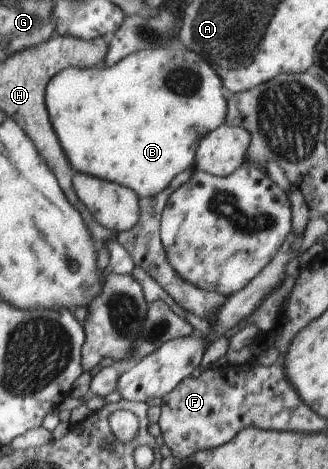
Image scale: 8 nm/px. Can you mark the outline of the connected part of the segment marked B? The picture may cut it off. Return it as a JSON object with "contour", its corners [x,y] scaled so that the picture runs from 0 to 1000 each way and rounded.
{"contour":[[[540,92],[485,100],[466,96],[457,104],[399,113],[341,143],[305,141],[302,145],[268,147],[204,143],[177,156],[180,162],[168,162],[168,171],[152,171],[155,188],[140,188],[140,230],[155,230],[152,254],[168,256],[165,279],[180,281],[177,296],[201,322],[201,333],[213,339],[213,350],[235,367],[299,375],[305,382],[345,386],[405,403],[427,422],[482,416],[491,407],[503,407],[558,365],[588,362],[604,311],[616,303],[616,294],[652,279],[665,269],[689,262],[695,200],[680,183],[680,173],[634,130],[622,130],[604,113],[567,104]]]}

